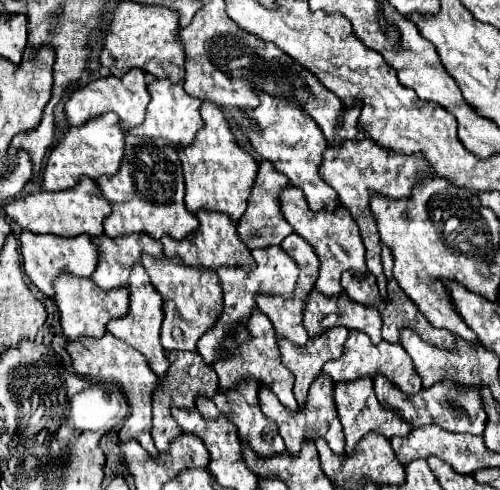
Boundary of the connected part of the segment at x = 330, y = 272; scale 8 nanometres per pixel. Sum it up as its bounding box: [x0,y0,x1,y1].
[279,185,367,297]

